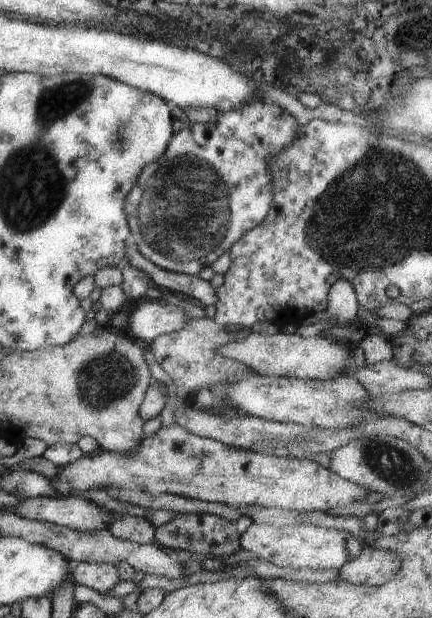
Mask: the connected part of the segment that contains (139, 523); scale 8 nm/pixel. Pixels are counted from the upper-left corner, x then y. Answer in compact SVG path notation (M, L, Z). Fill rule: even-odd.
M124 514L113 518L107 528L110 535L116 537L116 539L123 539L137 544L154 543L155 528L143 517Z

